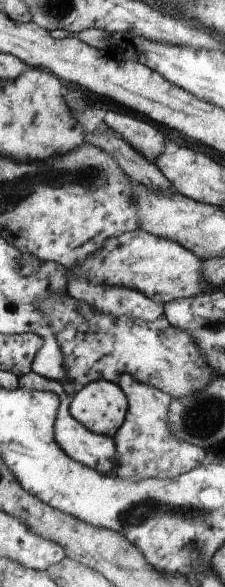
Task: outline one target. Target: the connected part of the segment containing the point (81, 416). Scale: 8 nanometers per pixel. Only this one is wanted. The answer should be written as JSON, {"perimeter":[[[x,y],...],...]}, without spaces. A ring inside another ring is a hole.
{"perimeter":[[[98,380],[73,394],[71,414],[97,434],[114,437],[127,417],[127,395],[117,383]]]}

